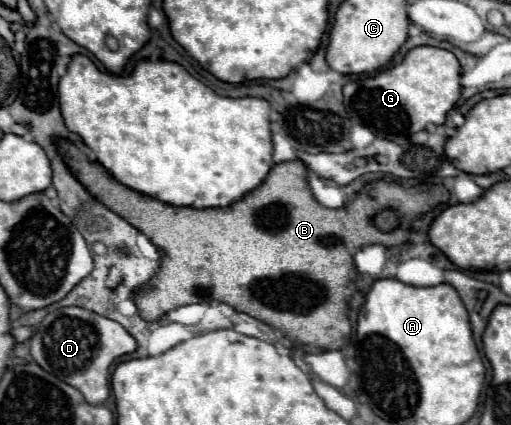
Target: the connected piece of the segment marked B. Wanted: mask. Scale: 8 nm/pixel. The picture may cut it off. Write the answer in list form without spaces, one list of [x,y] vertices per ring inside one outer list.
[[[64,146],[64,148],[62,148],[62,158],[64,158],[64,162],[68,164],[70,172],[90,190],[92,196],[96,196],[96,198],[98,198],[102,204],[106,204],[112,212],[118,212],[118,216],[122,216],[128,224],[134,224],[134,228],[138,228],[140,232],[144,232],[144,234],[150,238],[150,242],[154,242],[154,244],[158,246],[158,250],[162,252],[164,260],[162,260],[162,264],[160,264],[160,272],[156,274],[154,280],[150,280],[150,284],[146,284],[146,286],[142,288],[142,292],[140,292],[140,290],[136,292],[136,306],[138,306],[138,312],[140,312],[140,316],[142,316],[144,320],[148,320],[148,322],[156,322],[156,320],[162,318],[168,310],[180,308],[180,306],[184,306],[184,304],[218,300],[218,302],[226,302],[226,304],[234,306],[234,308],[240,310],[240,312],[246,312],[246,314],[254,316],[256,320],[260,320],[260,322],[264,322],[264,324],[270,324],[272,328],[282,330],[286,336],[294,338],[296,344],[314,346],[314,348],[318,348],[318,350],[340,350],[344,344],[348,344],[350,334],[352,334],[350,320],[348,320],[348,316],[344,316],[344,314],[346,314],[346,302],[348,302],[348,298],[334,300],[334,302],[326,302],[330,290],[336,288],[336,286],[342,286],[342,294],[346,292],[346,288],[348,288],[348,292],[354,292],[354,290],[356,290],[356,288],[354,288],[354,282],[356,282],[358,270],[356,270],[356,266],[354,266],[354,254],[356,254],[362,246],[366,246],[366,244],[400,246],[400,244],[406,244],[406,242],[408,242],[408,234],[410,234],[410,222],[408,222],[408,218],[406,218],[406,224],[398,226],[398,228],[402,228],[402,230],[382,232],[382,230],[378,230],[378,228],[372,224],[372,218],[362,216],[358,210],[352,210],[352,212],[348,212],[346,208],[330,210],[330,208],[324,208],[322,204],[318,204],[318,202],[314,200],[314,196],[312,196],[312,190],[308,188],[308,168],[306,168],[300,160],[274,164],[274,168],[272,168],[270,174],[266,176],[266,180],[264,180],[256,190],[248,192],[248,194],[246,194],[240,202],[236,202],[234,206],[210,208],[210,210],[194,210],[194,208],[190,207],[170,206],[170,204],[164,204],[164,202],[160,202],[160,200],[154,200],[154,198],[150,198],[150,196],[146,196],[146,194],[140,194],[140,192],[136,192],[136,190],[126,188],[126,186],[120,184],[116,178],[112,178],[110,172],[108,172],[100,162],[92,162],[92,160],[90,160],[84,152],[80,152],[76,146]]]

